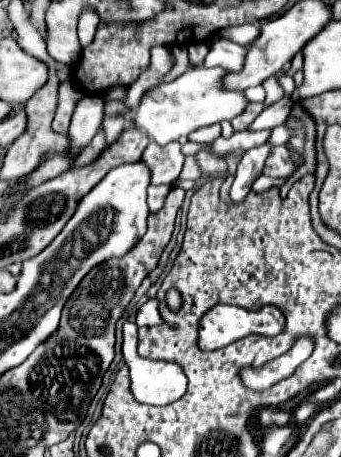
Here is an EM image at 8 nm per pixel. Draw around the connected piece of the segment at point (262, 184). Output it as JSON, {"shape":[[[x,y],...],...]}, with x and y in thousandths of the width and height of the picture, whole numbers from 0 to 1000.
{"shape":[[[762,385],[751,398],[745,398],[745,407],[739,407],[739,416],[745,420],[780,420],[780,416],[792,416],[792,411],[821,411],[833,398],[839,398],[845,389],[786,389],[786,385]]]}

